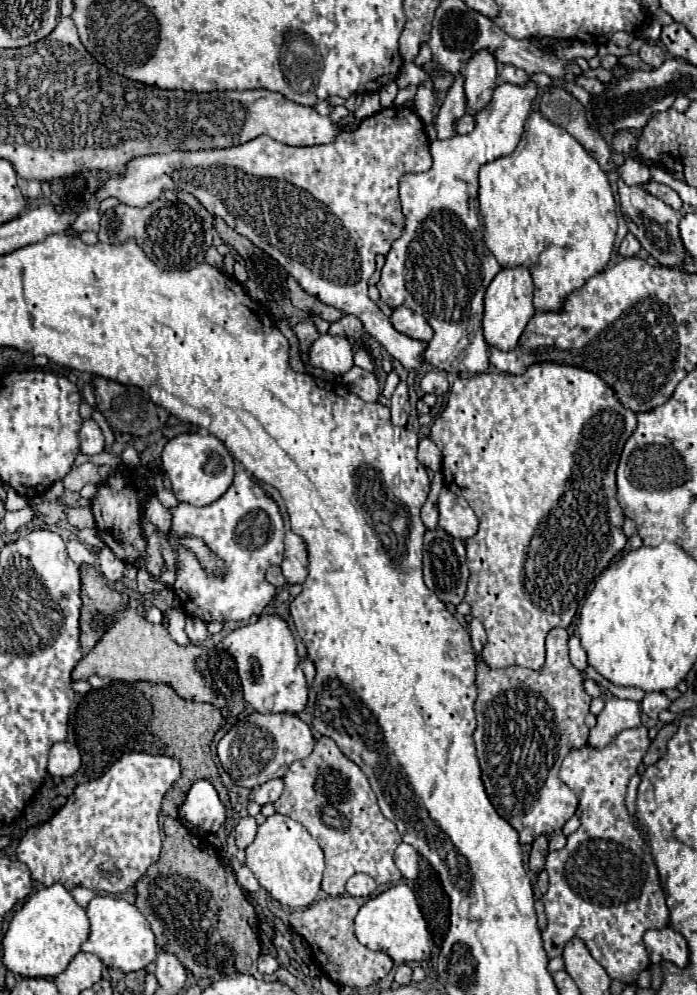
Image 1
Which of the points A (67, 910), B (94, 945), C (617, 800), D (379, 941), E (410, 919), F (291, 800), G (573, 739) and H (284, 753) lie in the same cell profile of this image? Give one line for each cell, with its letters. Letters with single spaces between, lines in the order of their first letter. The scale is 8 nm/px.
A
B
C
D E
F
G
H

